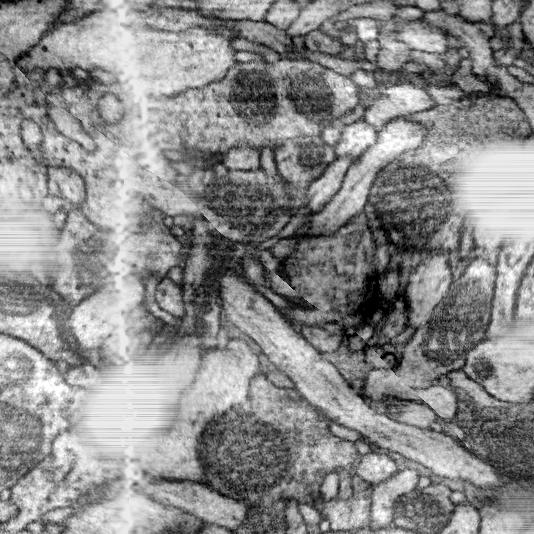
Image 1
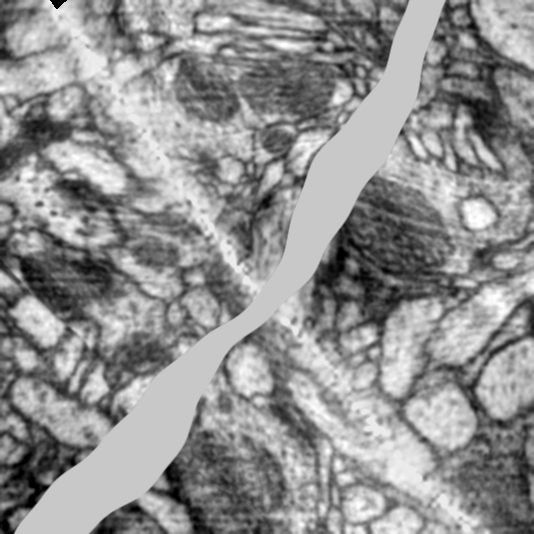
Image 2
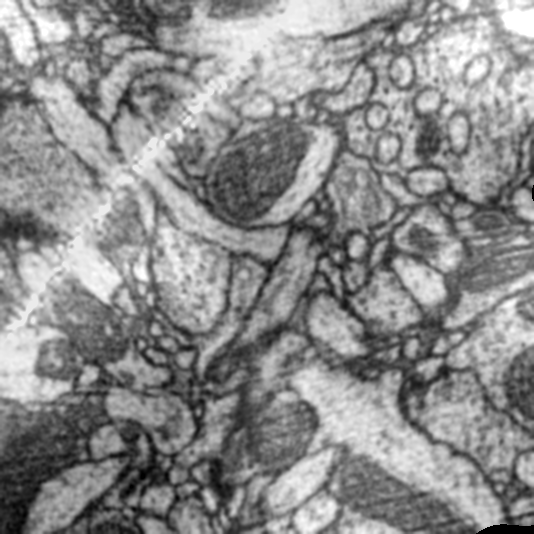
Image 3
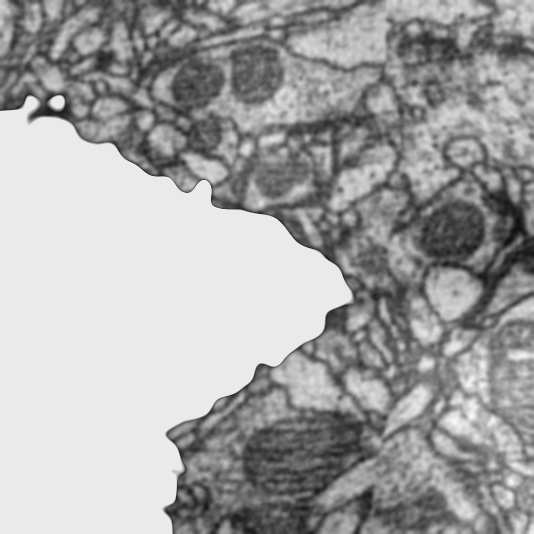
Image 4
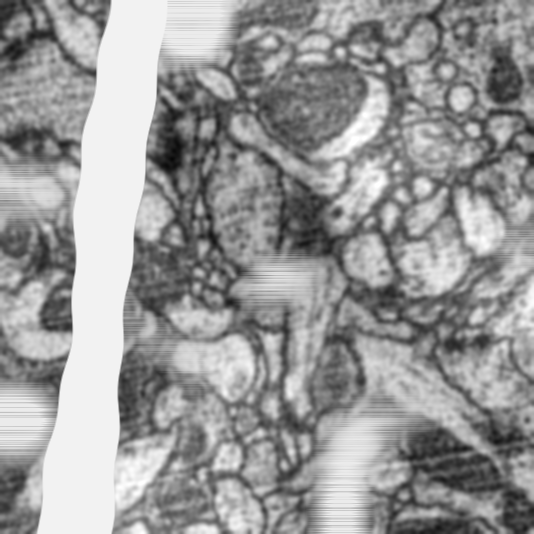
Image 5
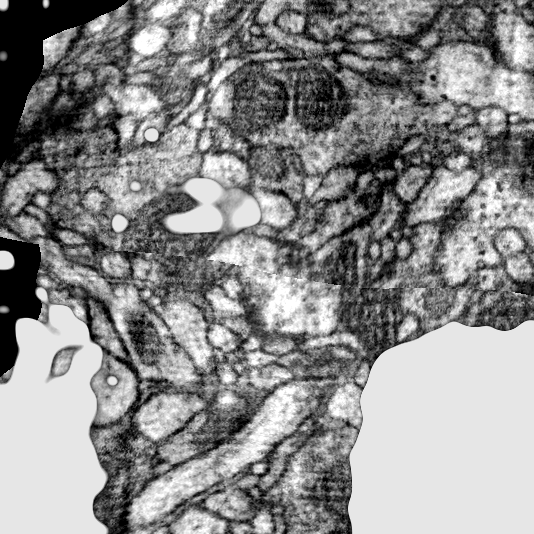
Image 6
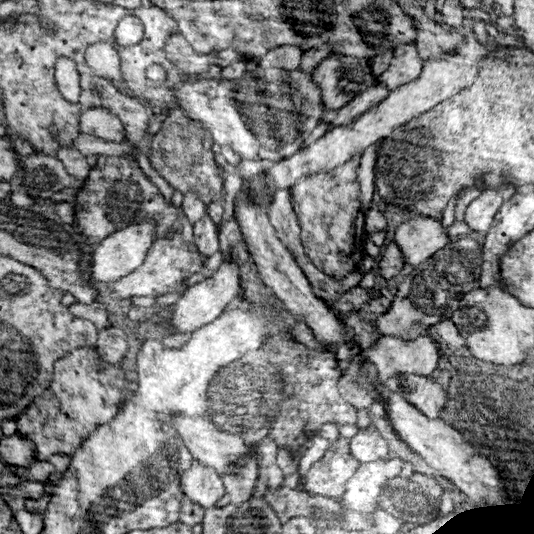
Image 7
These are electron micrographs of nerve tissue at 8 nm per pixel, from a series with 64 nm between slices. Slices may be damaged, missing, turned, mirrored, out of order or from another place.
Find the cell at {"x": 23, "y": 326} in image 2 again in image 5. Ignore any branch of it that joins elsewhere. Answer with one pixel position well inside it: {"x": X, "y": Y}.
{"x": 486, "y": 231}

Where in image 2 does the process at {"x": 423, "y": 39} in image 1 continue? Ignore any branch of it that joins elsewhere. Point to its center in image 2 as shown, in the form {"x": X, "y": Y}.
{"x": 434, "y": 51}

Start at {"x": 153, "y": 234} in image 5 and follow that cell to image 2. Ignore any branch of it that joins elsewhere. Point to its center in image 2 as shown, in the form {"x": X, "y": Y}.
{"x": 409, "y": 325}

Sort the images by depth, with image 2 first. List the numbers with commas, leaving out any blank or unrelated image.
2, 6, 4, 1, 7, 3, 5

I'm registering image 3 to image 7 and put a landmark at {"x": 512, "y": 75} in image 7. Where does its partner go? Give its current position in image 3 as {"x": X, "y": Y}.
{"x": 17, "y": 127}

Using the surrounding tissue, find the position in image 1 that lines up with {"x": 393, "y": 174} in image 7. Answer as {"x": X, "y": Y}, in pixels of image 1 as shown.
{"x": 400, "y": 212}

